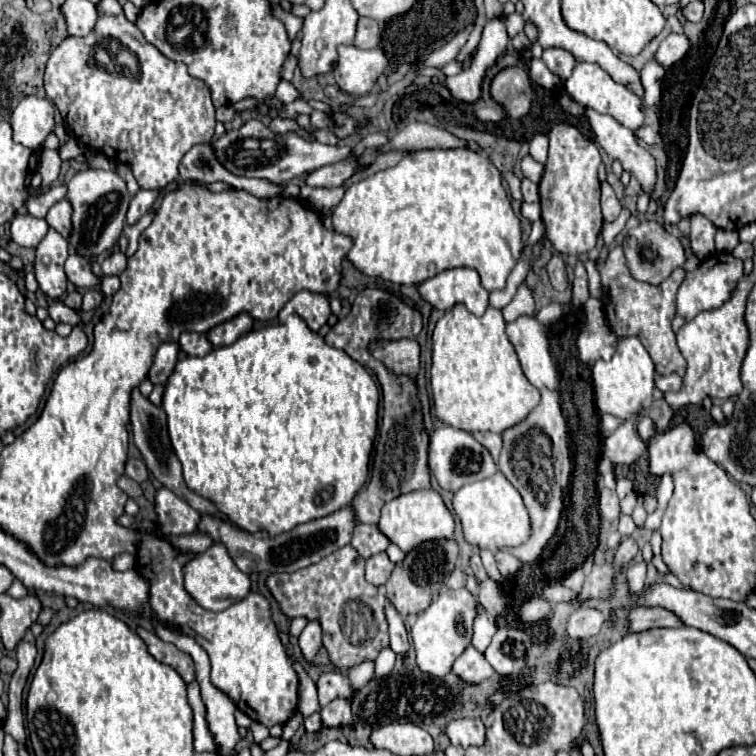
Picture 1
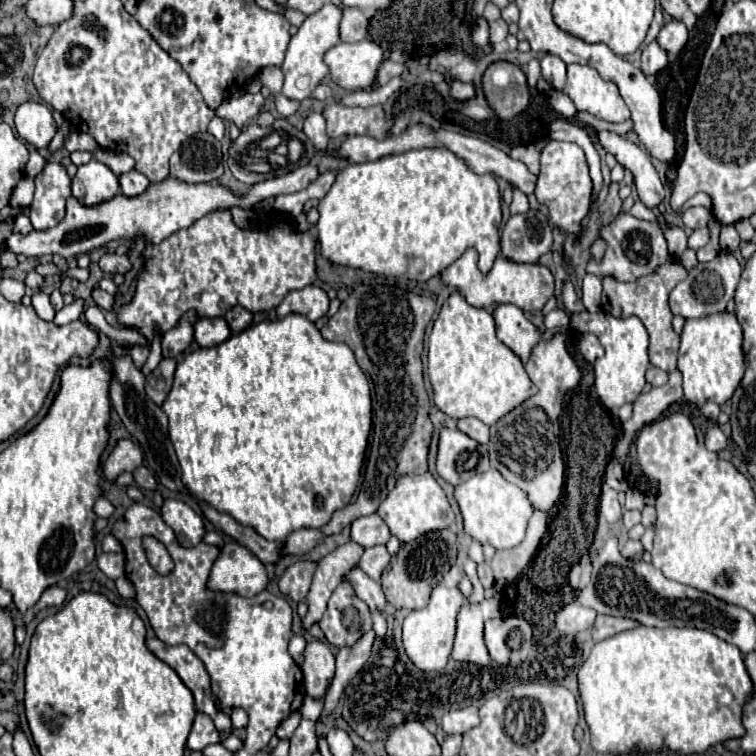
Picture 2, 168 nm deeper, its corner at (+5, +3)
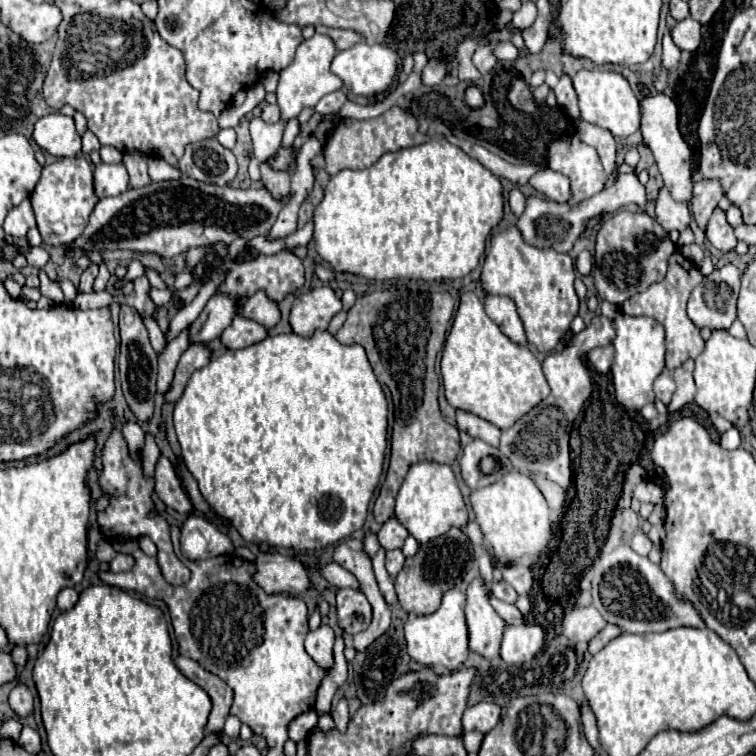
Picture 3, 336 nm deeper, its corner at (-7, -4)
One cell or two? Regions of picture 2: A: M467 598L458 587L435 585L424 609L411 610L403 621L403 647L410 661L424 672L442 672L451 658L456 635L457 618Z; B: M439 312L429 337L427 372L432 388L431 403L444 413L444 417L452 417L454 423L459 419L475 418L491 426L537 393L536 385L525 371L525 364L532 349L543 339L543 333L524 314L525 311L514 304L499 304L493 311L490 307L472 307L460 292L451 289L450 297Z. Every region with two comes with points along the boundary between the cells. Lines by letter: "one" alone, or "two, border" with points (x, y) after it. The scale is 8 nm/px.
A: one
B: two, border (492, 311), (495, 334), (524, 364)

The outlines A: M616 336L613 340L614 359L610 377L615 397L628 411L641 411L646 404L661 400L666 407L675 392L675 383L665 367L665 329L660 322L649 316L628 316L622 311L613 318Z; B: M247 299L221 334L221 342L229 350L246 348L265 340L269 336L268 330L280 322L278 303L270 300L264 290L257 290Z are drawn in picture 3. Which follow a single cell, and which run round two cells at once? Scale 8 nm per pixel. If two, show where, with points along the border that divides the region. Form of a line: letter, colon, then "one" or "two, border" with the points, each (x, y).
A: two, border (666, 371), (663, 371), (653, 382), (652, 391), (655, 398)
B: two, border (239, 313), (254, 319), (268, 329)

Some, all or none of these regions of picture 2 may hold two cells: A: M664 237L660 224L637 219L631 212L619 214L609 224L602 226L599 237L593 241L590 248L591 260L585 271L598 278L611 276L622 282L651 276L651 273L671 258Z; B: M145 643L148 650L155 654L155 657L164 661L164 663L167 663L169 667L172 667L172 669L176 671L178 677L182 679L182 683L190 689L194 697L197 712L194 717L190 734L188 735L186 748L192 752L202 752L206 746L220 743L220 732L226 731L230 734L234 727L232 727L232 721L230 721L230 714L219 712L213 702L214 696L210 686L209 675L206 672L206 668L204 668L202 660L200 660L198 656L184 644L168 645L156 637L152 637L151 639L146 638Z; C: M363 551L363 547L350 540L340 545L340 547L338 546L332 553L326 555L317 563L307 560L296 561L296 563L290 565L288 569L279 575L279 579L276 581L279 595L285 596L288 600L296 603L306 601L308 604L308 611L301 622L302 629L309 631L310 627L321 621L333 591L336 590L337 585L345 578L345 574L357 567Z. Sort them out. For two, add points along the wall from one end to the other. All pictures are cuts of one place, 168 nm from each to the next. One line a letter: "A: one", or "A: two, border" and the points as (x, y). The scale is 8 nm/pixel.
A: two, border (599, 236), (605, 241), (606, 248), (599, 261), (591, 260)
B: two, border (197, 711), (199, 710), (207, 714), (219, 732)
C: two, border (316, 563), (311, 582), (306, 600)

